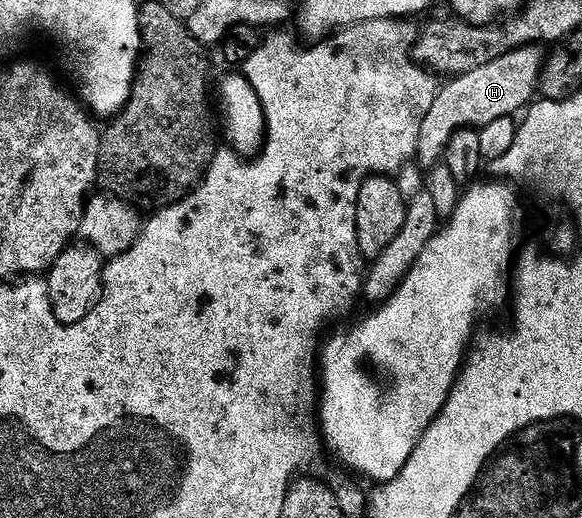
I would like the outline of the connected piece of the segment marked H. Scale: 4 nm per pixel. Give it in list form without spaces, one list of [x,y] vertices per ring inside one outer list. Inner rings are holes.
[[[536,45],[519,47],[490,61],[490,65],[478,65],[478,69],[470,69],[470,73],[449,78],[445,82],[448,84],[437,90],[434,105],[430,105],[430,113],[426,113],[426,121],[422,123],[416,150],[419,166],[431,169],[439,164],[446,153],[446,145],[450,145],[450,137],[462,129],[481,129],[498,118],[519,116],[533,102],[540,85],[546,58],[545,52],[540,50]]]

